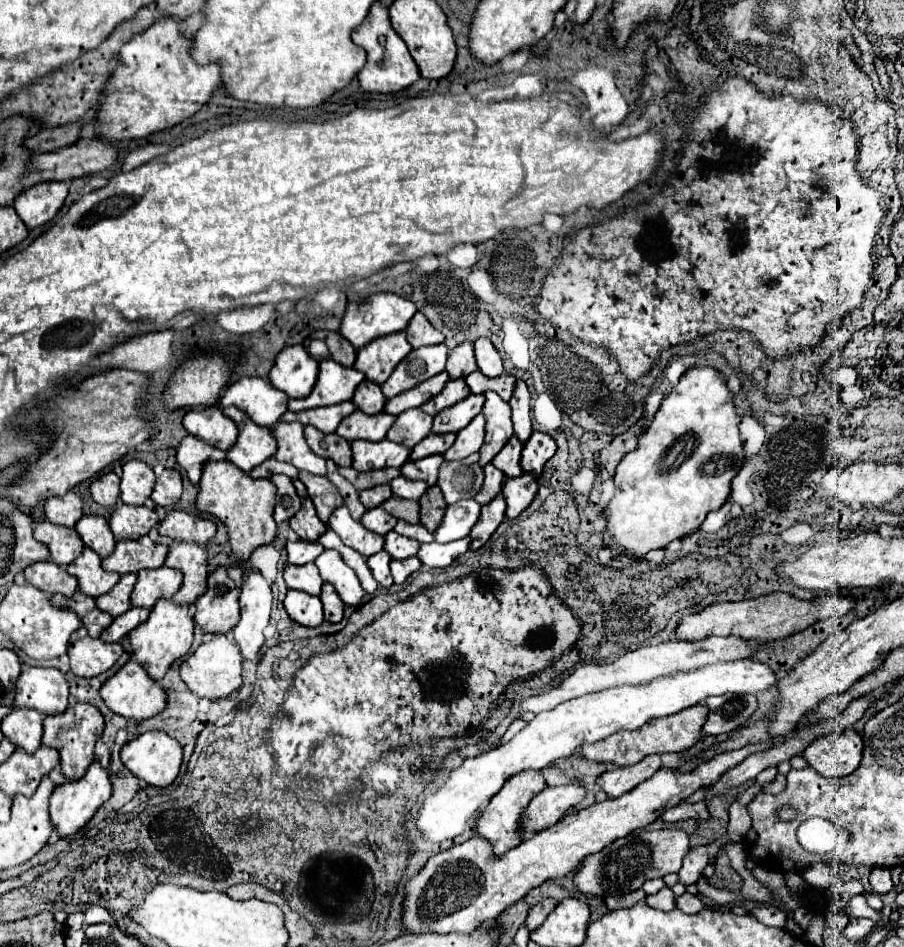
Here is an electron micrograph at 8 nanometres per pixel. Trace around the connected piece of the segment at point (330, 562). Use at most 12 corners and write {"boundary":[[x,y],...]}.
{"boundary":[[325,550],[315,566],[341,600],[361,606],[363,588],[337,550]]}

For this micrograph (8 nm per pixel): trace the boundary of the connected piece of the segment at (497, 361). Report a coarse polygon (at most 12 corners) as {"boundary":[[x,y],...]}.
{"boundary":[[487,338],[475,340],[479,370],[493,378],[503,372],[503,362]]}

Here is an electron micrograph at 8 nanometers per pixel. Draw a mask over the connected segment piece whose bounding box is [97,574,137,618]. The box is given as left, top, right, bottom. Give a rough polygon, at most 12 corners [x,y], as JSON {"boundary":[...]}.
{"boundary":[[123,574],[97,608],[113,618],[131,608],[135,574]]}

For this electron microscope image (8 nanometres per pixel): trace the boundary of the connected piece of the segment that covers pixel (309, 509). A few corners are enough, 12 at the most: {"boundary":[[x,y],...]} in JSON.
{"boundary":[[299,478],[293,480],[303,502],[291,518],[301,540],[317,542],[327,526],[319,520]]}

